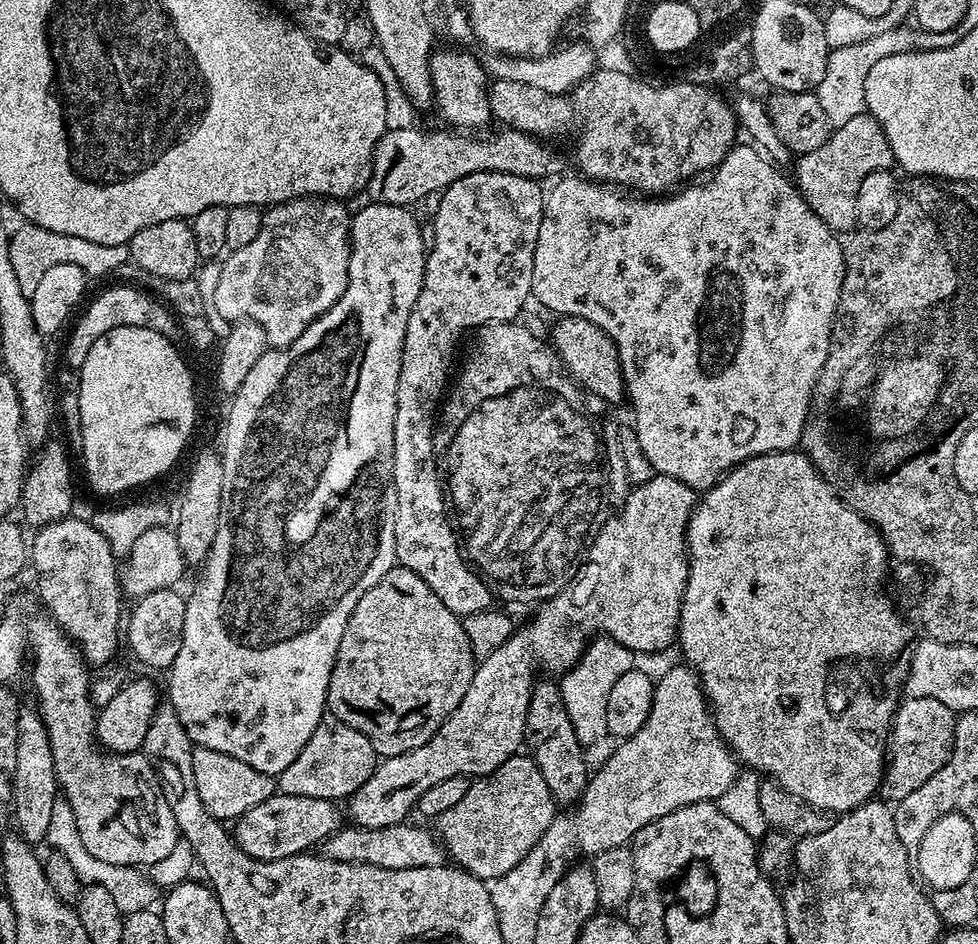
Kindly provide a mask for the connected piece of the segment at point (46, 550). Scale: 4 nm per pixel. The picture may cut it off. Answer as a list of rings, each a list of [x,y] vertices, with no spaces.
[[[65,518],[63,520],[56,520],[53,524],[48,524],[45,528],[35,529],[34,535],[30,540],[30,568],[31,571],[36,571],[36,584],[40,587],[40,597],[38,597],[39,603],[43,605],[49,616],[52,617],[52,621],[59,626],[64,632],[64,635],[72,641],[73,644],[79,648],[80,653],[84,655],[85,661],[92,666],[103,666],[113,660],[117,659],[118,652],[116,647],[121,647],[122,641],[118,636],[118,618],[122,611],[122,580],[118,575],[118,568],[116,572],[116,564],[118,564],[118,558],[110,550],[110,542],[106,542],[106,538],[102,538],[102,534],[98,534],[98,530],[87,519],[85,520],[72,520],[73,518]]]

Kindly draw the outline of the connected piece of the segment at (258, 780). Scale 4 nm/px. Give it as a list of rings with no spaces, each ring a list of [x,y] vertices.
[[[196,746],[193,747],[192,757],[198,798],[215,820],[234,822],[242,814],[246,814],[246,810],[258,806],[258,802],[266,802],[266,798],[277,795],[278,784],[273,777],[254,770],[254,766],[246,766],[246,762],[238,762],[238,758],[230,758],[230,754],[222,754],[222,750]]]

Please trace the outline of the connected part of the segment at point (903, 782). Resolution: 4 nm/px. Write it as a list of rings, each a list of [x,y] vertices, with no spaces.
[[[907,697],[905,704],[895,709],[892,731],[886,745],[884,776],[880,779],[879,799],[895,806],[902,798],[914,794],[918,786],[930,782],[942,766],[952,757],[957,713],[942,705],[935,698]]]

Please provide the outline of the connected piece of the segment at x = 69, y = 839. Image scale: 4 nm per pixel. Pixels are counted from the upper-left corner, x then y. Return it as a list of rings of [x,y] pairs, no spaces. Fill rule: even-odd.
[[[58,796],[54,802],[50,825],[47,830],[47,845],[51,849],[58,850],[66,856],[76,870],[80,880],[84,884],[103,886],[117,903],[118,910],[124,915],[138,911],[151,909],[160,898],[159,889],[153,884],[147,873],[138,866],[115,866],[112,862],[99,861],[94,854],[90,854],[82,844],[81,835],[78,834],[77,823],[70,804],[63,796]],[[156,901],[156,903],[154,903]]]

